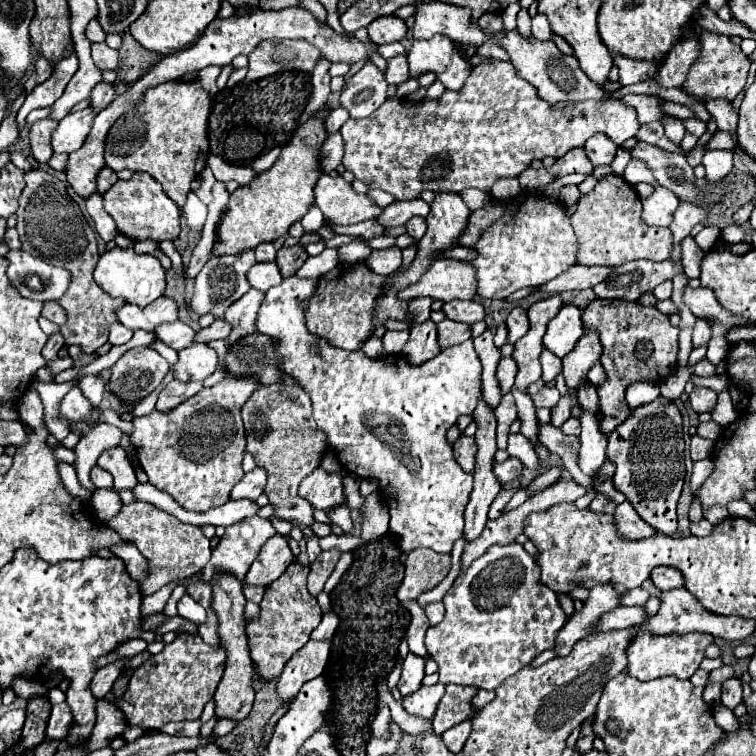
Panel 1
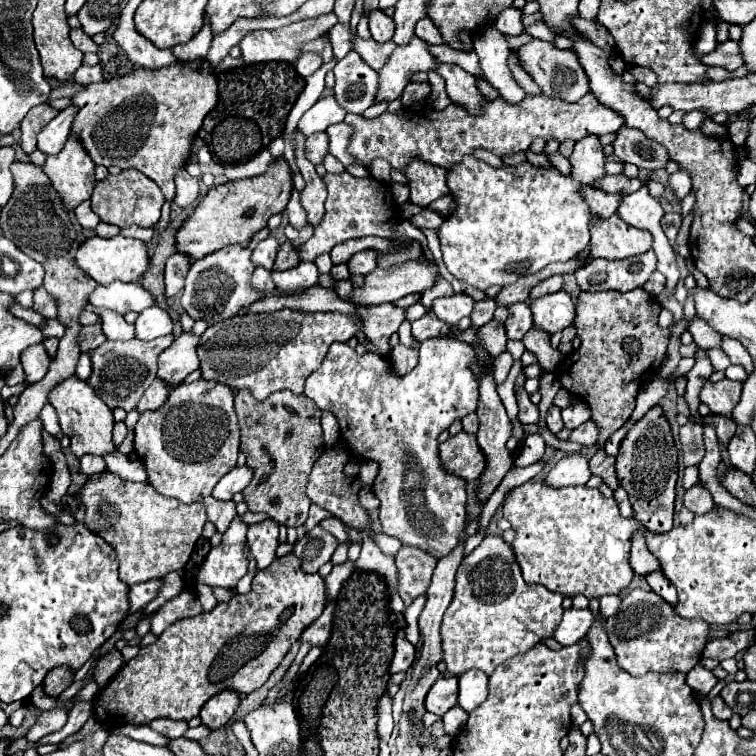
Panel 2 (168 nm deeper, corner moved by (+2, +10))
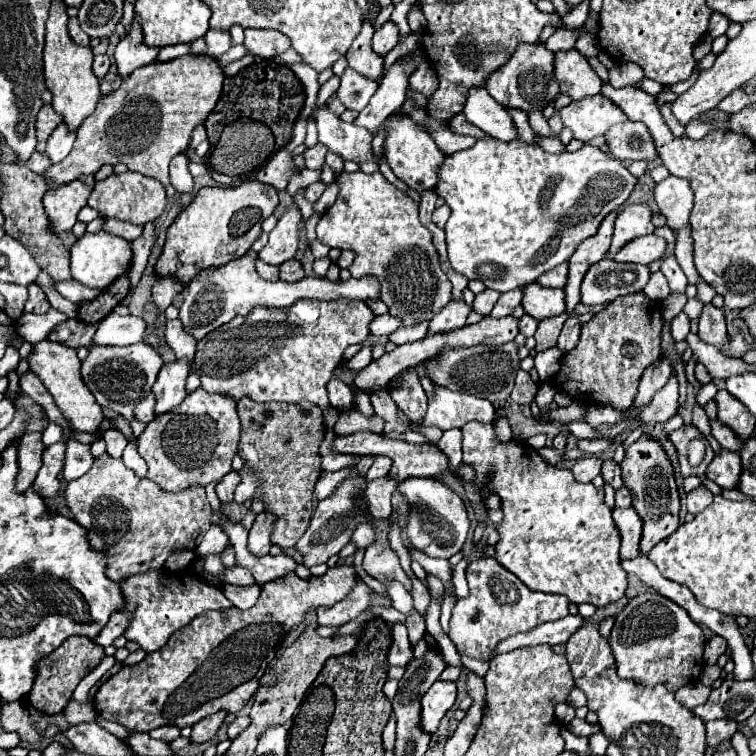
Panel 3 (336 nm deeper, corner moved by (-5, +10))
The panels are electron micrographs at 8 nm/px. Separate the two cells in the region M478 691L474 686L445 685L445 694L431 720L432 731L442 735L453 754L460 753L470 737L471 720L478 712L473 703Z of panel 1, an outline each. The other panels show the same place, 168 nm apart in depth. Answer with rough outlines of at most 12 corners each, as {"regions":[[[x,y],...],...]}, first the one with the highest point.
{"regions":[[[445,685],[431,720],[442,735],[476,717],[474,686]],[[466,720],[442,733],[448,750],[458,754],[470,737]]]}

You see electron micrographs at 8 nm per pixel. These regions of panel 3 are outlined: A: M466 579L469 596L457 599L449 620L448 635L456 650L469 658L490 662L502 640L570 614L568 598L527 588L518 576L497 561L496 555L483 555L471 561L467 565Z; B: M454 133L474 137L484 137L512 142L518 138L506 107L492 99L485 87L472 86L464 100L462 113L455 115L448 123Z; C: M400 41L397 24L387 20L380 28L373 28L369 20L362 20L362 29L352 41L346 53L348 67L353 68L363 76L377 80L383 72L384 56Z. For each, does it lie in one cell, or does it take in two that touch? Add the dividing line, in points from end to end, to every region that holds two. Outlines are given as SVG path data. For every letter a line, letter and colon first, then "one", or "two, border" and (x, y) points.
A: one
B: two, border (462, 112), (469, 121), (488, 136)
C: two, border (375, 29), (371, 39), (371, 47), (383, 57)

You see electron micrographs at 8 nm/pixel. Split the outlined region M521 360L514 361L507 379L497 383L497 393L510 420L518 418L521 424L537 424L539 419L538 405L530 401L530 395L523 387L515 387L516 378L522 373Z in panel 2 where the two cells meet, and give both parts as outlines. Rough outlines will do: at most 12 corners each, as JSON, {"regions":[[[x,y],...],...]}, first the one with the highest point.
{"regions":[[[521,360],[514,361],[508,377],[497,383],[497,393],[510,420],[518,416],[515,380],[522,373]],[[515,387],[518,420],[521,424],[537,424],[538,405],[530,401],[523,387]]]}

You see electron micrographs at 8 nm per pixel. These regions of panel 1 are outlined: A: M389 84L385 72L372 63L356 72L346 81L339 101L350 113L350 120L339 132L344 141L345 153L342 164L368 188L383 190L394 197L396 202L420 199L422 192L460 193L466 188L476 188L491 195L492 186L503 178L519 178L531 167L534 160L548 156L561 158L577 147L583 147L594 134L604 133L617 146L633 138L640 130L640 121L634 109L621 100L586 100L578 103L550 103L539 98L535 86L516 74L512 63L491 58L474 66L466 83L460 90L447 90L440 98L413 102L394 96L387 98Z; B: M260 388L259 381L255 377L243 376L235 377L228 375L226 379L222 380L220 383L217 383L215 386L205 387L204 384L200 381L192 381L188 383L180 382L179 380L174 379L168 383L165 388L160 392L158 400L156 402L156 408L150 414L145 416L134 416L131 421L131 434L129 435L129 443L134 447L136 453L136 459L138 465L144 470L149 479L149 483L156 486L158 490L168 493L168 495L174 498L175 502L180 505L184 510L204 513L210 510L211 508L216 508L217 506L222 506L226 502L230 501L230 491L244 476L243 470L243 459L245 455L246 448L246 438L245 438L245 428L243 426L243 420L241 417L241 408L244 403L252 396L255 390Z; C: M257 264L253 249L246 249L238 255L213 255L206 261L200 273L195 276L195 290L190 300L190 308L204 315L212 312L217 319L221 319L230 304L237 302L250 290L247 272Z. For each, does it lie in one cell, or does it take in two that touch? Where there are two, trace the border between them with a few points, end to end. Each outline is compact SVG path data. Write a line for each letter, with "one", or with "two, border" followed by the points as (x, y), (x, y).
A: two, border (386, 97), (368, 116), (351, 117)
B: two, border (204, 388), (171, 409), (163, 411), (155, 409)
C: one

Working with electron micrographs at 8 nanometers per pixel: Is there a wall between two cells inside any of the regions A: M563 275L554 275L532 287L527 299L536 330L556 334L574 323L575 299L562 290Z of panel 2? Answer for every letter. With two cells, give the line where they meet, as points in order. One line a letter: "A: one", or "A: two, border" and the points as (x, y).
A: two, border (561, 290), (545, 295), (530, 298)

